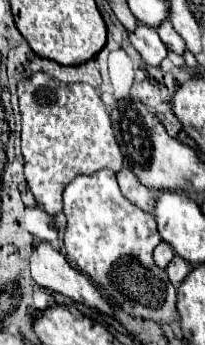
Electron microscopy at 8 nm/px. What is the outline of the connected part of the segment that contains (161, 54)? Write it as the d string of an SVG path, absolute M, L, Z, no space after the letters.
M139 23L139 27L135 29L135 33L129 35L133 47L139 51L139 55L143 57L145 63L159 67L161 61L167 57L167 47L161 43L159 35L155 29L145 27Z

